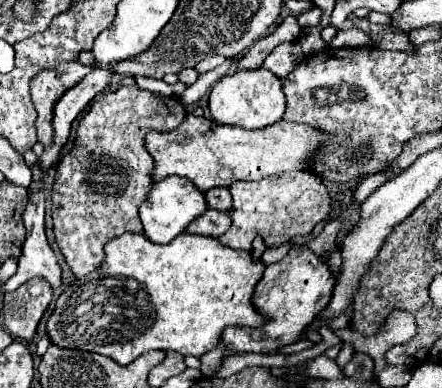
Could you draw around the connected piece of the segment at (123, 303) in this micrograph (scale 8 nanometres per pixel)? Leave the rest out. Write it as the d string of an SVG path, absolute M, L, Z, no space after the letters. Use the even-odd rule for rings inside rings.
M123 233L121 237L109 241L105 245L105 259L103 265L99 265L99 269L95 269L91 275L75 279L55 301L55 309L47 319L47 335L49 341L61 349L79 349L79 351L91 351L91 353L99 353L99 355L107 355L113 361L117 361L119 365L127 365L131 361L135 361L141 353L149 351L149 349L159 349L159 351L177 351L181 355L195 355L201 357L205 351L215 349L219 345L219 337L221 331L227 325L245 325L245 327L259 327L263 325L263 317L259 317L259 313L255 311L253 303L251 303L251 295L253 289L259 281L259 275L263 275L265 265L261 261L253 261L251 253L247 251L237 251L231 247L225 247L219 243L219 239L215 237L203 237L203 235L189 235L189 233L181 233L179 237L175 237L171 243L167 245L155 245L151 243L147 237L143 237L141 233ZM105 279L111 279L111 287L103 287Z

